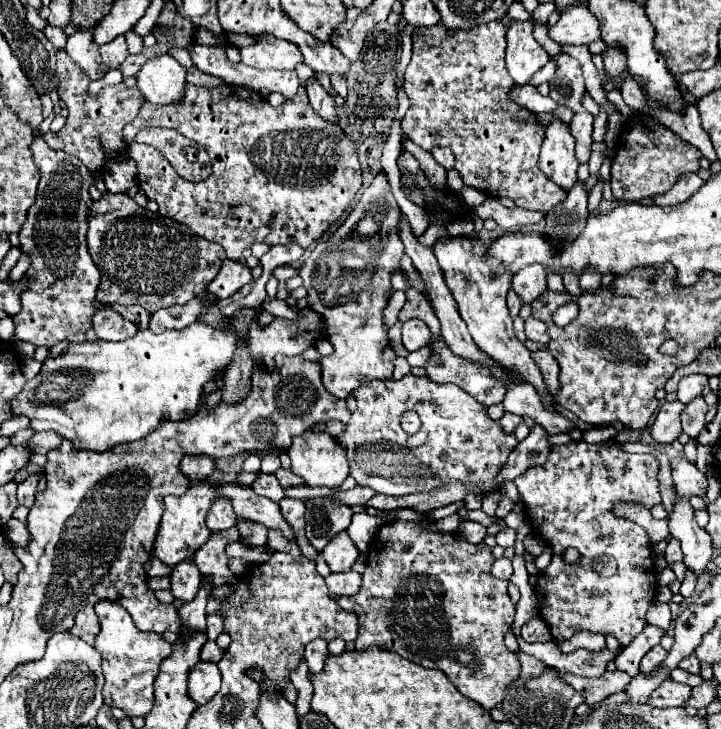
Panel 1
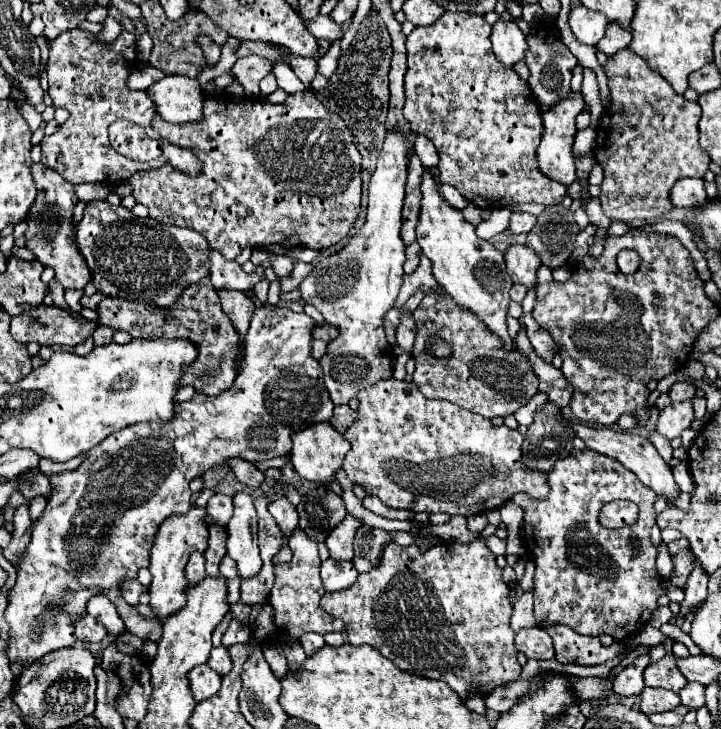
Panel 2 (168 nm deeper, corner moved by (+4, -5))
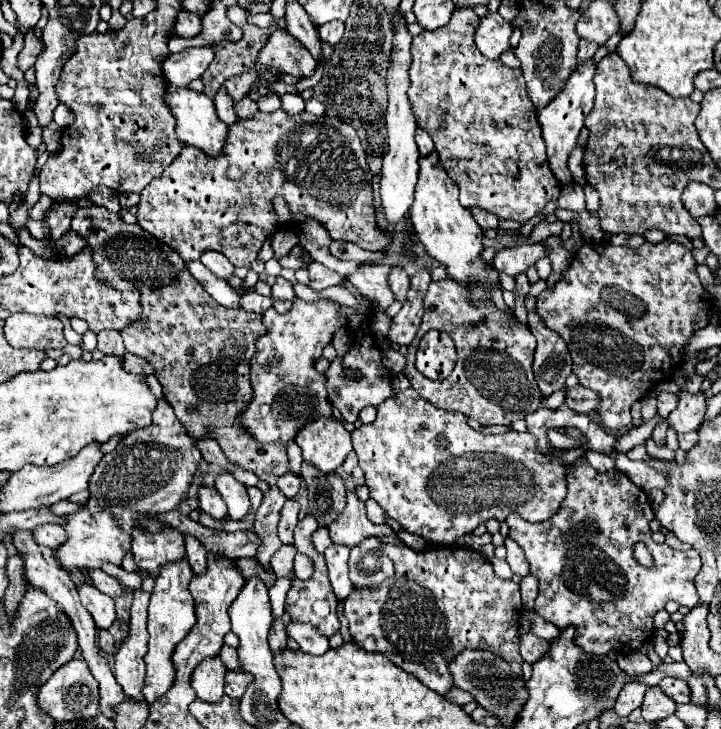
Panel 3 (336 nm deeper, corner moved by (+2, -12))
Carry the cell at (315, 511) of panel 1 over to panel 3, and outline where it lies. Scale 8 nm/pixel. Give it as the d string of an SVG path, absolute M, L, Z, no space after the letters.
M302 462L300 478L308 490L310 514L318 520L320 526L330 526L346 506L344 480L336 472L326 474L306 462Z

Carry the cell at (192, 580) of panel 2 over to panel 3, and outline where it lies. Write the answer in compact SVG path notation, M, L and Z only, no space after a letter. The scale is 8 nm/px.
M186 534L186 554L188 554L188 562L190 562L190 568L194 570L194 574L202 574L206 568L208 552L194 534Z

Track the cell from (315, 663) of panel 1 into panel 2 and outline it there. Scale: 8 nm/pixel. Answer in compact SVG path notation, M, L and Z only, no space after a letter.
M308 633L308 635L304 635L304 637L300 639L300 645L304 647L306 655L312 657L312 655L314 655L318 649L322 649L326 643L324 643L324 637L320 637L320 635L316 635L316 633Z

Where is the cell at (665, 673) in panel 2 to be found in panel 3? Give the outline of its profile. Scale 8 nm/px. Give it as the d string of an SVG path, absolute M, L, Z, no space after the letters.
M666 678L662 680L662 684L658 684L662 688L662 692L666 692L666 696L670 696L676 704L686 704L690 702L690 688L686 682L678 680L678 678Z

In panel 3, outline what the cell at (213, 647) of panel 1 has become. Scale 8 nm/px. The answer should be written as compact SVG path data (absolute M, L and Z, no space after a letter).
M228 672L226 674L226 694L240 700L246 692L246 686L254 682L254 676L248 676L246 672Z

